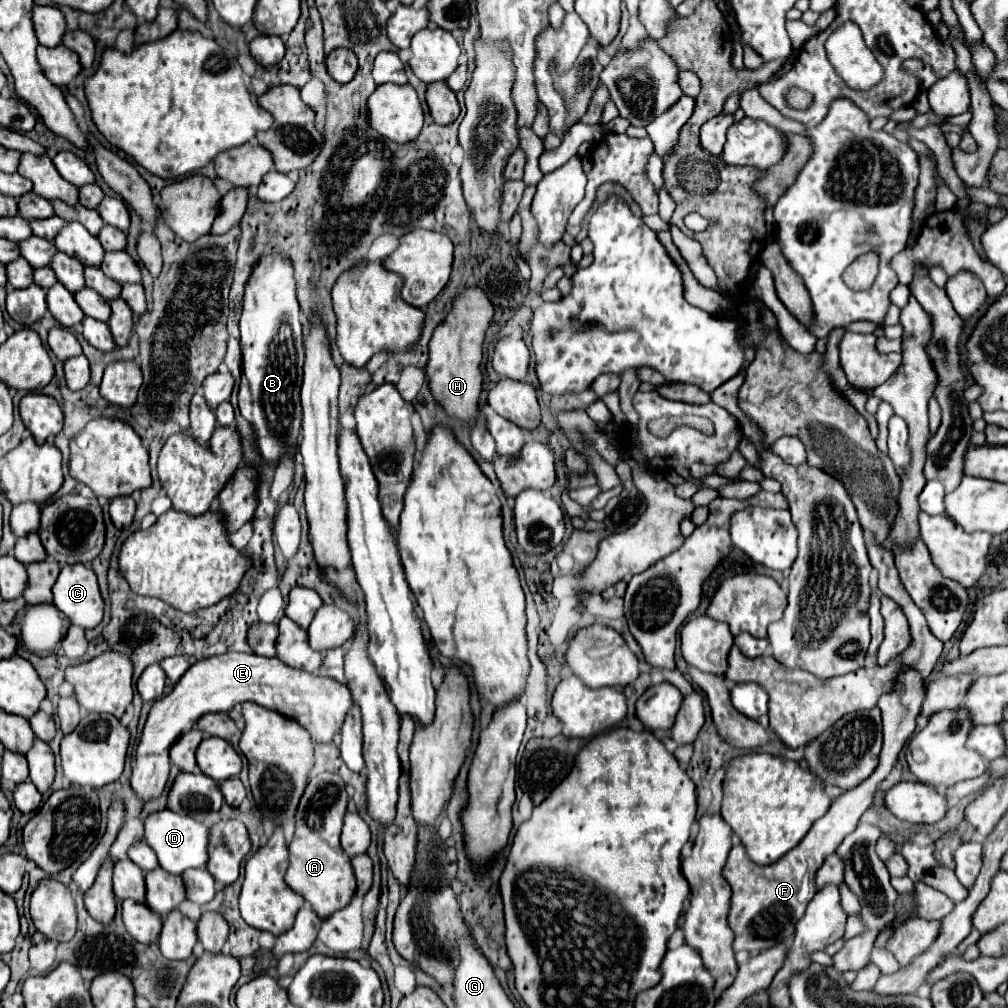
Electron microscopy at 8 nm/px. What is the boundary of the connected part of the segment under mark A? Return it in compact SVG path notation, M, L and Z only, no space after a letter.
M320 773L310 779L296 813L296 833L290 843L290 867L286 873L286 883L292 891L300 893L322 919L348 905L356 893L354 869L350 857L340 845L346 803L348 795L340 775Z

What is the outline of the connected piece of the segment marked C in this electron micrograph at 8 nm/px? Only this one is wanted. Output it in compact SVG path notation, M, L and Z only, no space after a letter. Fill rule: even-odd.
M64 565L54 583L54 605L82 629L94 629L104 617L104 601L96 573L82 565Z

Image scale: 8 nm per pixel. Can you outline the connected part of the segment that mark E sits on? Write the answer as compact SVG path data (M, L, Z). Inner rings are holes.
M224 653L196 661L192 669L188 669L188 673L184 673L184 677L174 685L174 689L158 699L148 713L144 739L140 739L132 769L132 789L138 793L138 797L148 801L164 791L170 773L168 751L172 743L182 733L190 731L202 715L218 711L226 713L234 709L236 703L246 701L296 719L318 743L330 743L334 735L340 733L344 717L352 707L352 695L346 685L340 685L340 681L292 669L276 657L268 659L256 653Z

